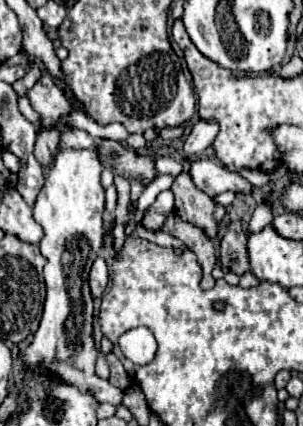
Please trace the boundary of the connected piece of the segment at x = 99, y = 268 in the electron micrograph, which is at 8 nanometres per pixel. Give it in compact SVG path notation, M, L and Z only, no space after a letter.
M96 257L92 271L90 271L90 277L88 277L88 283L90 283L94 297L100 297L104 293L106 283L108 283L108 269L106 269L106 261L102 257Z

